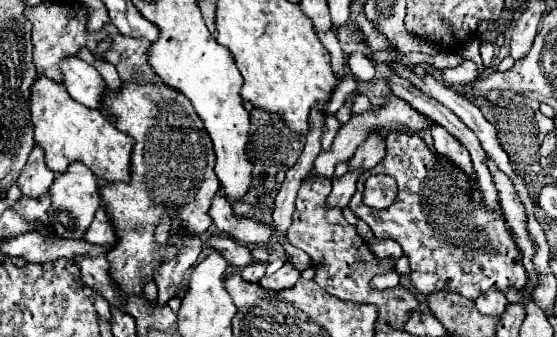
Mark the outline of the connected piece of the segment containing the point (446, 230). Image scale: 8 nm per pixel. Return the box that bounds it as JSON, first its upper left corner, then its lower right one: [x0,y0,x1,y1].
[350,131,526,299]

